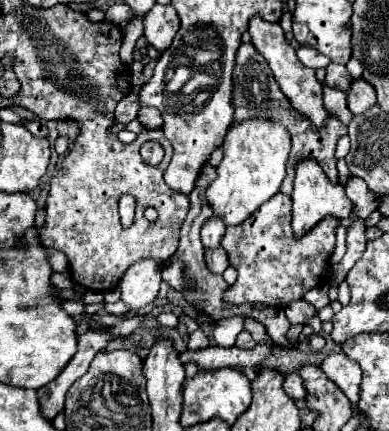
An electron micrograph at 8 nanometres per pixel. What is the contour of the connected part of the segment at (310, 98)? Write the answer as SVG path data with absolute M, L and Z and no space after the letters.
M254 16L254 18L250 20L248 32L250 32L250 36L252 36L254 48L256 48L256 50L266 58L266 62L270 64L270 68L272 68L272 72L274 72L280 88L282 88L282 92L288 96L290 104L292 104L298 112L306 114L306 116L312 120L314 126L320 128L320 126L326 122L326 118L328 118L328 110L326 110L324 104L322 104L322 84L316 80L314 70L306 68L306 66L298 60L296 50L294 50L294 48L290 46L290 42L286 40L280 24L278 24L278 22L264 22L260 16Z

